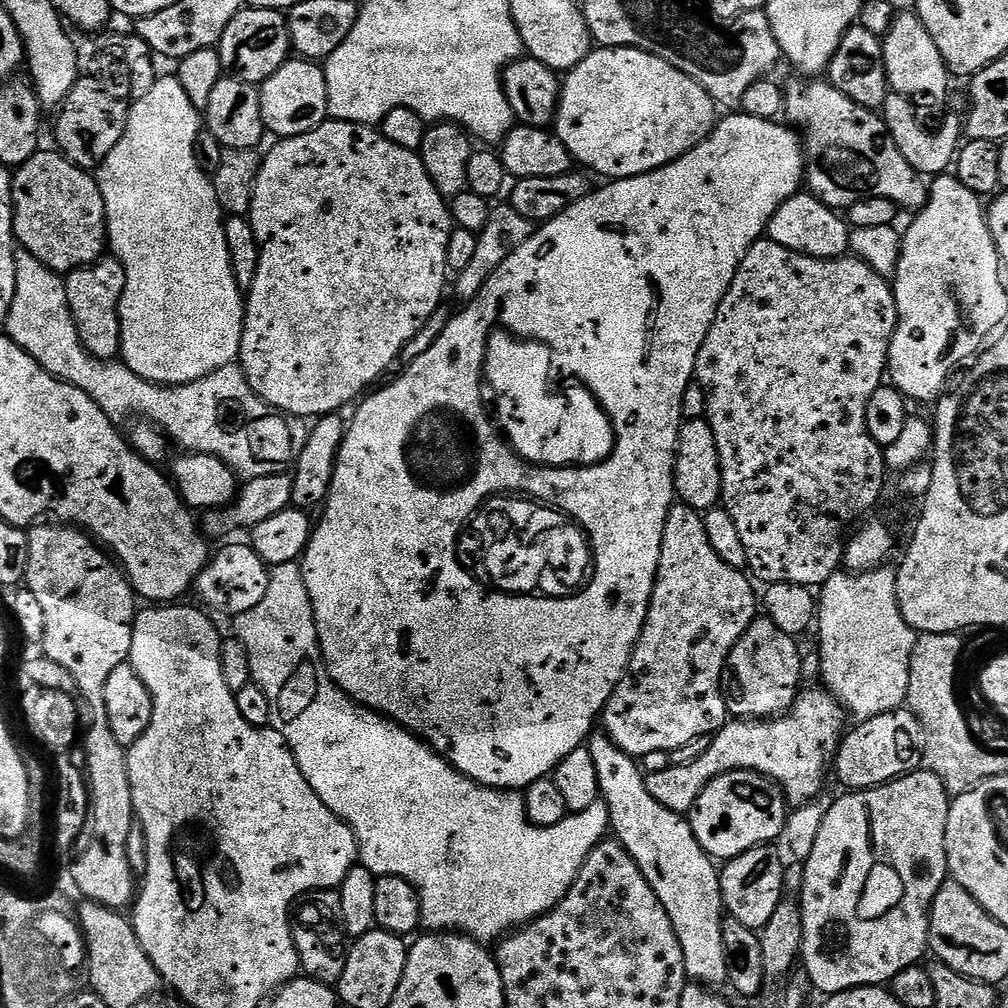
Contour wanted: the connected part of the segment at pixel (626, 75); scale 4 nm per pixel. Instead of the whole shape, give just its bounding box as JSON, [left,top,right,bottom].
[554,47,718,181]

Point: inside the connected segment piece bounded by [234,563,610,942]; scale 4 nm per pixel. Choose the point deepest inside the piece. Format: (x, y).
(479, 867)

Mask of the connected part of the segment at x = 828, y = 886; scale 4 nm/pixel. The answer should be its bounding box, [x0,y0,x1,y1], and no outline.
[798,770,950,997]

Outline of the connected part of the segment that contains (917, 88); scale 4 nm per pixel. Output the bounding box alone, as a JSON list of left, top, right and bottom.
[882,11,950,110]

